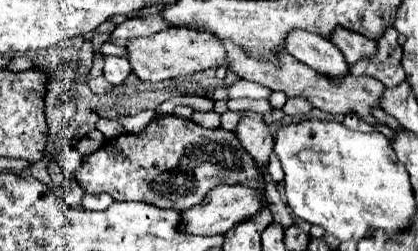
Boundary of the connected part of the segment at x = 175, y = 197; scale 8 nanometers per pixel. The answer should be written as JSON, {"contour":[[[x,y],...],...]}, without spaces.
{"contour":[[[159,115],[139,135],[105,141],[101,149],[83,159],[83,167],[75,175],[67,173],[67,177],[77,179],[87,193],[109,193],[117,201],[145,201],[185,211],[201,203],[213,187],[221,183],[251,185],[259,173],[231,131],[205,129],[189,119]]]}

